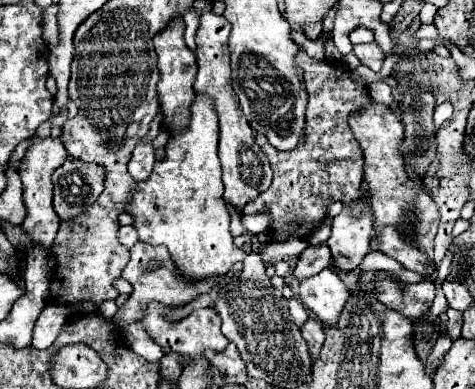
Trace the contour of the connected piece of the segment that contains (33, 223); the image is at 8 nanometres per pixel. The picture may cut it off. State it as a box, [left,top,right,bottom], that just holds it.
[19,138,67,246]

